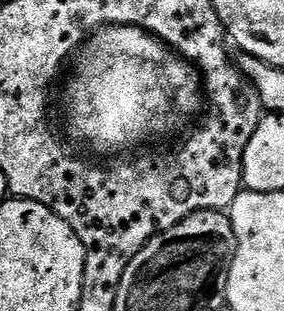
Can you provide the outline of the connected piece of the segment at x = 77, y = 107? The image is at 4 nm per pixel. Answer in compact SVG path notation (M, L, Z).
M103 27L94 32L81 48L78 59L78 72L70 83L70 135L78 143L91 147L98 155L118 155L121 151L130 151L149 139L158 139L161 135L174 135L181 127L186 127L194 119L198 110L204 107L204 95L200 90L200 76L181 55L170 50L166 44L160 42L155 35L141 31L139 27Z

